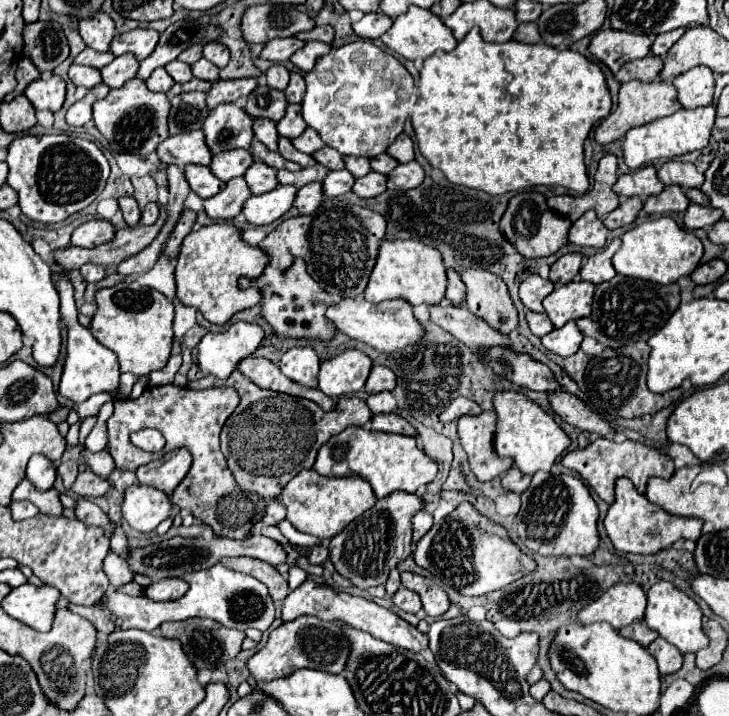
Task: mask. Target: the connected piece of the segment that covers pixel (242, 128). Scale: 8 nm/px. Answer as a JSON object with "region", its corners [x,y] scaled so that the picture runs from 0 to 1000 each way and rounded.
{"region":[[[307,144],[288,155],[277,183],[291,214],[305,214],[326,205],[343,208],[348,197],[346,172],[348,166],[332,155],[332,149],[324,144]]]}

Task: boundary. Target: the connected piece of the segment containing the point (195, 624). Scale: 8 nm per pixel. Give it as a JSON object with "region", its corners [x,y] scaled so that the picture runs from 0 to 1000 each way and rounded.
{"region":[[[277,862],[222,870],[222,873],[217,876],[217,884],[219,884],[222,890],[230,890],[230,892],[247,892],[252,912],[258,915],[261,926],[263,926],[269,934],[307,932],[307,926],[310,926],[313,920],[318,920],[318,918],[326,915],[329,901],[332,901],[332,895],[335,895],[335,884],[332,884],[332,881],[305,876],[305,873],[296,870],[294,865],[277,865]]]}

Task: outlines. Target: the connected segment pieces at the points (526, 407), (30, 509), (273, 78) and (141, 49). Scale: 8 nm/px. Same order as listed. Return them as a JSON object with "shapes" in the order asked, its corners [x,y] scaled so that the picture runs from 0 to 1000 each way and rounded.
{"shapes":[[[[694,546],[678,552],[678,571],[683,580],[683,596],[678,610],[678,627],[686,638],[702,638],[705,649],[719,663],[733,663],[735,658],[754,658],[763,638],[782,622],[779,608],[768,599],[768,594],[743,574],[733,560],[719,554],[716,549]]],[[[19,700],[19,703],[14,703],[14,711],[16,711],[16,725],[22,725],[22,728],[52,719],[52,711],[41,700]]],[[[376,91],[376,94],[370,94],[362,105],[365,105],[365,113],[368,113],[368,122],[384,124],[384,127],[390,127],[390,124],[395,122],[398,99],[395,99],[390,91]]],[[[181,41],[173,46],[165,46],[162,52],[156,52],[156,60],[151,63],[151,71],[156,71],[156,77],[167,77],[167,74],[184,74],[189,80],[189,85],[200,82],[203,77],[209,77],[214,60],[217,60],[219,46],[211,41]]]]}

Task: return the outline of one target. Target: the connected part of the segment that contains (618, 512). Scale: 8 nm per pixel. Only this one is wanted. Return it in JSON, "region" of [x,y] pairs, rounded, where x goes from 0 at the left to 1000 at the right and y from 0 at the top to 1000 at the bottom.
{"region":[[[859,666],[845,669],[845,700],[837,705],[831,725],[829,725],[829,739],[840,756],[840,761],[848,770],[856,772],[903,772],[905,767],[919,764],[925,756],[933,750],[955,756],[963,744],[963,728],[952,722],[925,722],[916,719],[908,708],[894,705],[883,691],[878,691],[867,672]]]}

